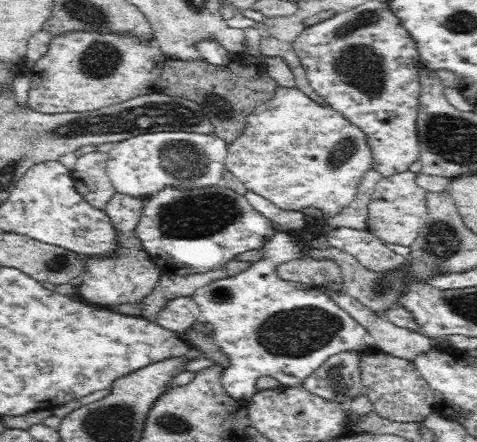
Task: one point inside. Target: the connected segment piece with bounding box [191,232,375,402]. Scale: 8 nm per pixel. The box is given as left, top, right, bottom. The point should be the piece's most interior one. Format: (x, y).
(266, 326)

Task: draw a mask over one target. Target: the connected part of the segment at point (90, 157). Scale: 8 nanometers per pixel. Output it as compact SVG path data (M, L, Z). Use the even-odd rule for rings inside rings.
M94 150L84 156L78 157L78 161L71 172L76 189L89 204L105 211L106 202L110 200L112 189L106 173L107 154Z

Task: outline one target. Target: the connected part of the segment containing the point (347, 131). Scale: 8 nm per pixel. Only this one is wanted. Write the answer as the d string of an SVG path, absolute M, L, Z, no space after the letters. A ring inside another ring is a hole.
M279 85L274 97L257 106L246 121L240 138L227 145L225 169L234 174L247 191L264 197L282 210L298 211L314 206L324 211L324 217L319 219L326 219L354 202L361 179L373 168L374 153L368 133L328 103L318 104L296 87Z

